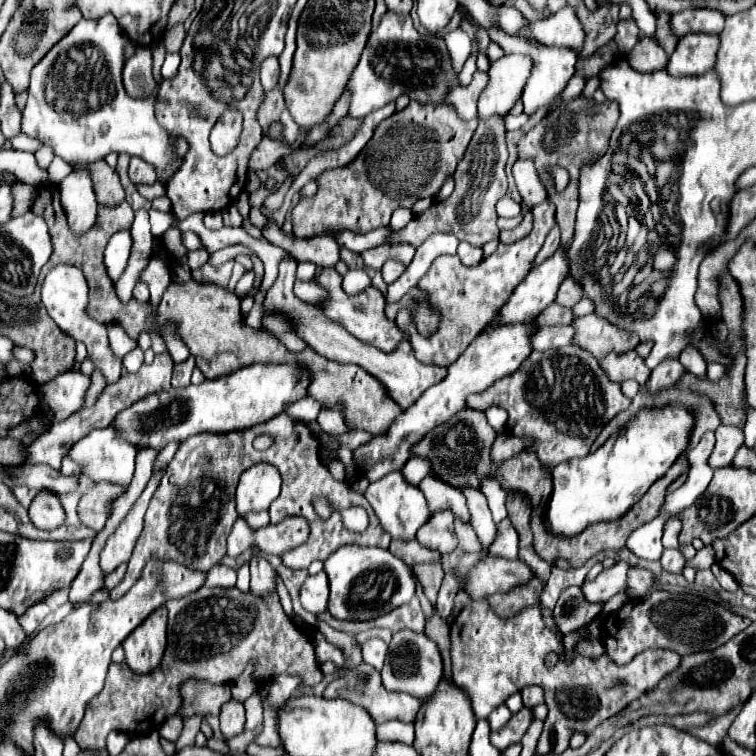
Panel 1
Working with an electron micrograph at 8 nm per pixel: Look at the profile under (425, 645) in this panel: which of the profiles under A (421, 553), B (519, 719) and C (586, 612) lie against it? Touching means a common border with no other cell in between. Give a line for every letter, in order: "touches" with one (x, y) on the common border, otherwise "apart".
A: apart
B: apart
C: apart

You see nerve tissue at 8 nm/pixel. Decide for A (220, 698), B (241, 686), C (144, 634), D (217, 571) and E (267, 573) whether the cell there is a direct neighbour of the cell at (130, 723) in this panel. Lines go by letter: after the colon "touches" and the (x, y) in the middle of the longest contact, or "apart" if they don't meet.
A: touches (196, 679)
B: touches (251, 676)
C: touches (163, 651)
D: touches (218, 586)
E: touches (261, 595)

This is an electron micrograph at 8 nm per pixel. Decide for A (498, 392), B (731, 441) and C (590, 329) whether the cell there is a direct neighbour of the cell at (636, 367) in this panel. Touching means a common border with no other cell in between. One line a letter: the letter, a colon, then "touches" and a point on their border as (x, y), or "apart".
A: touches (607, 373)
B: apart
C: touches (616, 352)

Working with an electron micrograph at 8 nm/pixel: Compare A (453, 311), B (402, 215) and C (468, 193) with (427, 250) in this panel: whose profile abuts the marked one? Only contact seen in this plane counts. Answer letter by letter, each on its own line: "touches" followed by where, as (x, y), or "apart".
A: touches (433, 262)
B: apart
C: touches (439, 233)

